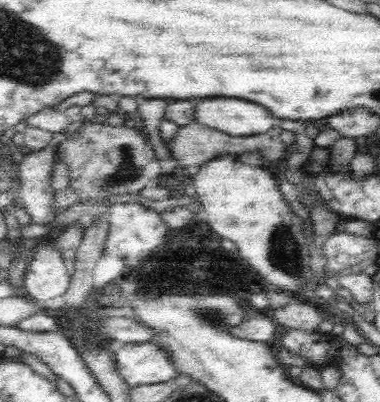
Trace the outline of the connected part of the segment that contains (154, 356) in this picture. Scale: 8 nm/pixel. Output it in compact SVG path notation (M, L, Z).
M152 341L123 345L115 363L128 386L168 383L179 375L171 354Z

